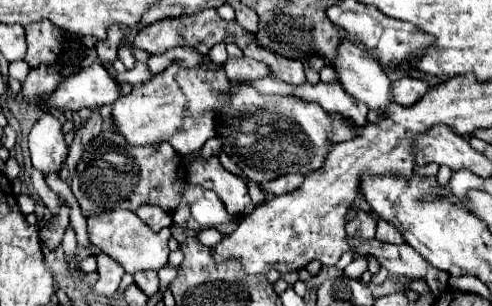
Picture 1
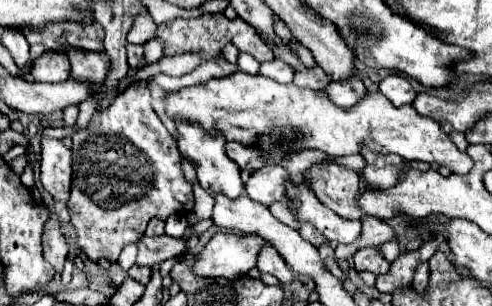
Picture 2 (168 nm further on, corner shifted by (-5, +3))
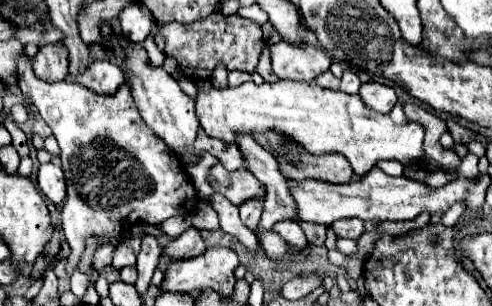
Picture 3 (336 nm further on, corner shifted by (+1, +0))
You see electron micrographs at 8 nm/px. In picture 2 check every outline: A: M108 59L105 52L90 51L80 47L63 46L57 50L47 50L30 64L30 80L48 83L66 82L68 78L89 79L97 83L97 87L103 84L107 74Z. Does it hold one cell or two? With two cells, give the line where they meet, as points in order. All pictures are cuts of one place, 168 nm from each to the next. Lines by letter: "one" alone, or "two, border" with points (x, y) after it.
A: two, border (56, 51), (61, 51), (65, 54), (70, 66), (69, 74), (71, 76)

